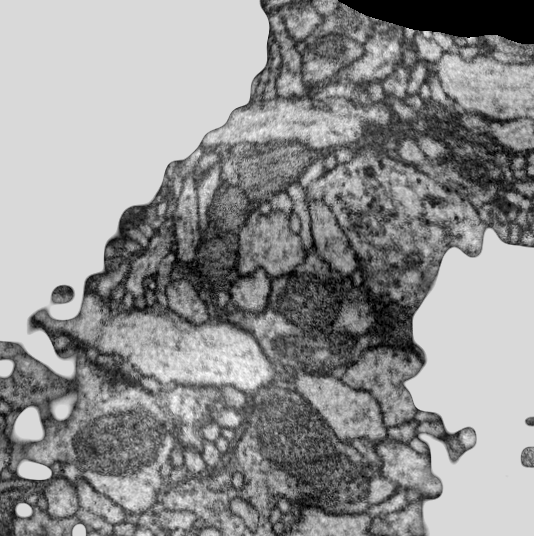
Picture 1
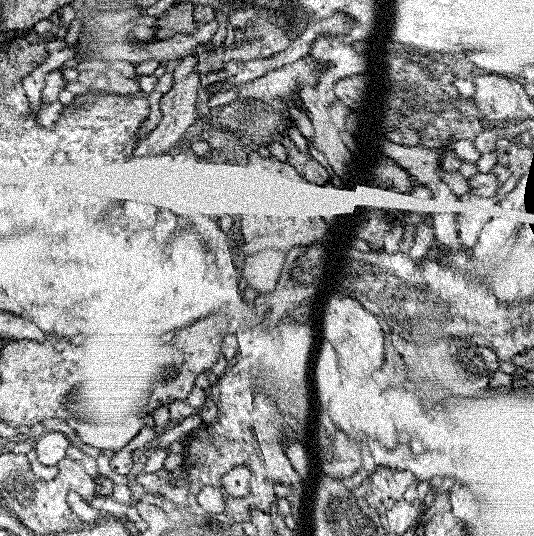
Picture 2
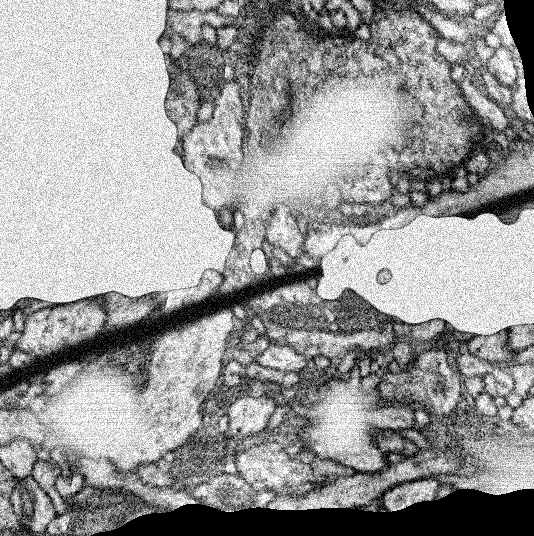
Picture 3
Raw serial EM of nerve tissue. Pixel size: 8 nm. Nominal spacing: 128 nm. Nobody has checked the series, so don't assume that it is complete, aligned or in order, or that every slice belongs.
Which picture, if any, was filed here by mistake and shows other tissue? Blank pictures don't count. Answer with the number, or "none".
none

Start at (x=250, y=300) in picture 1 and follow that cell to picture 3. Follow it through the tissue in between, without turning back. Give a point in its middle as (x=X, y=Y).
(x=211, y=186)

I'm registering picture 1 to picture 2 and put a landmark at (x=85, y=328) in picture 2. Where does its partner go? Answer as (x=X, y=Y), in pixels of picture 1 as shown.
(x=97, y=358)

